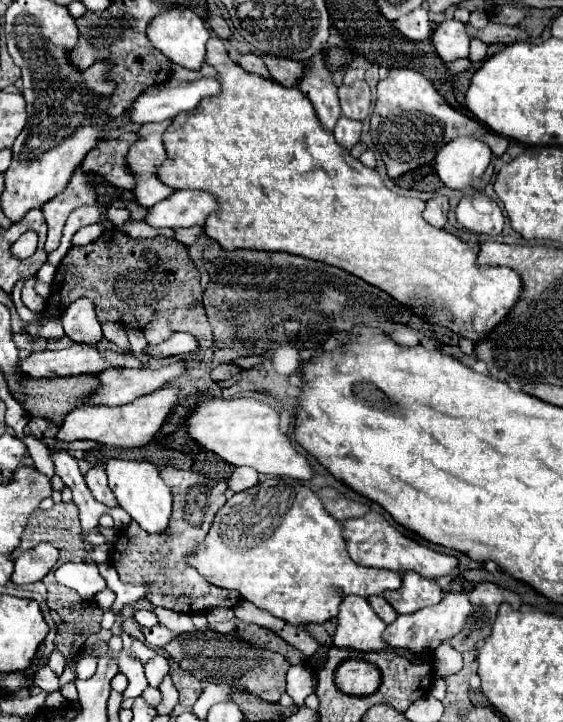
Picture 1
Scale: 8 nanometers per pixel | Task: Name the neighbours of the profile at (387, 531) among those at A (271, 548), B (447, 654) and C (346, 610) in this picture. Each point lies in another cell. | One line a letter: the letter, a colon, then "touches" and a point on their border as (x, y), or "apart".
A: touches (356, 562)
B: apart
C: apart

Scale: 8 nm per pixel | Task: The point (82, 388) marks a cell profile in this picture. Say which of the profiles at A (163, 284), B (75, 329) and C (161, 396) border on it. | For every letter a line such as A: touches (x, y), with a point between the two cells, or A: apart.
A: apart
B: apart
C: touches (70, 411)

